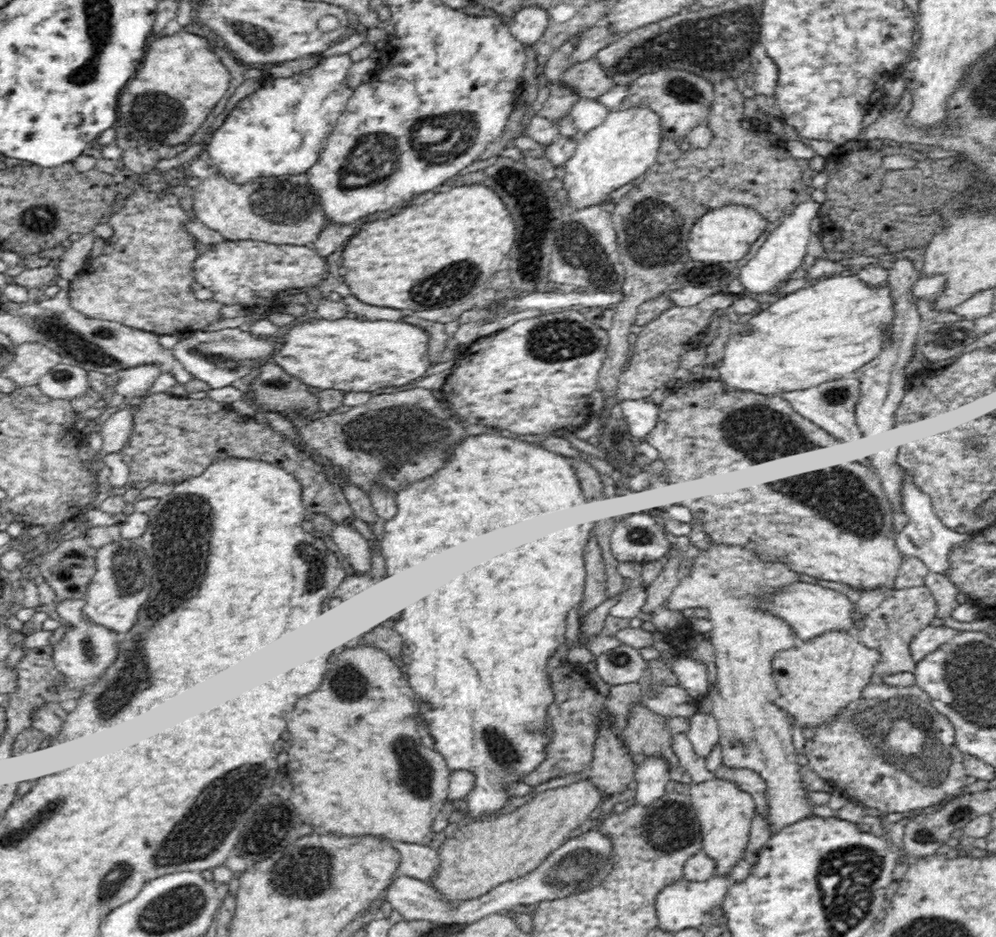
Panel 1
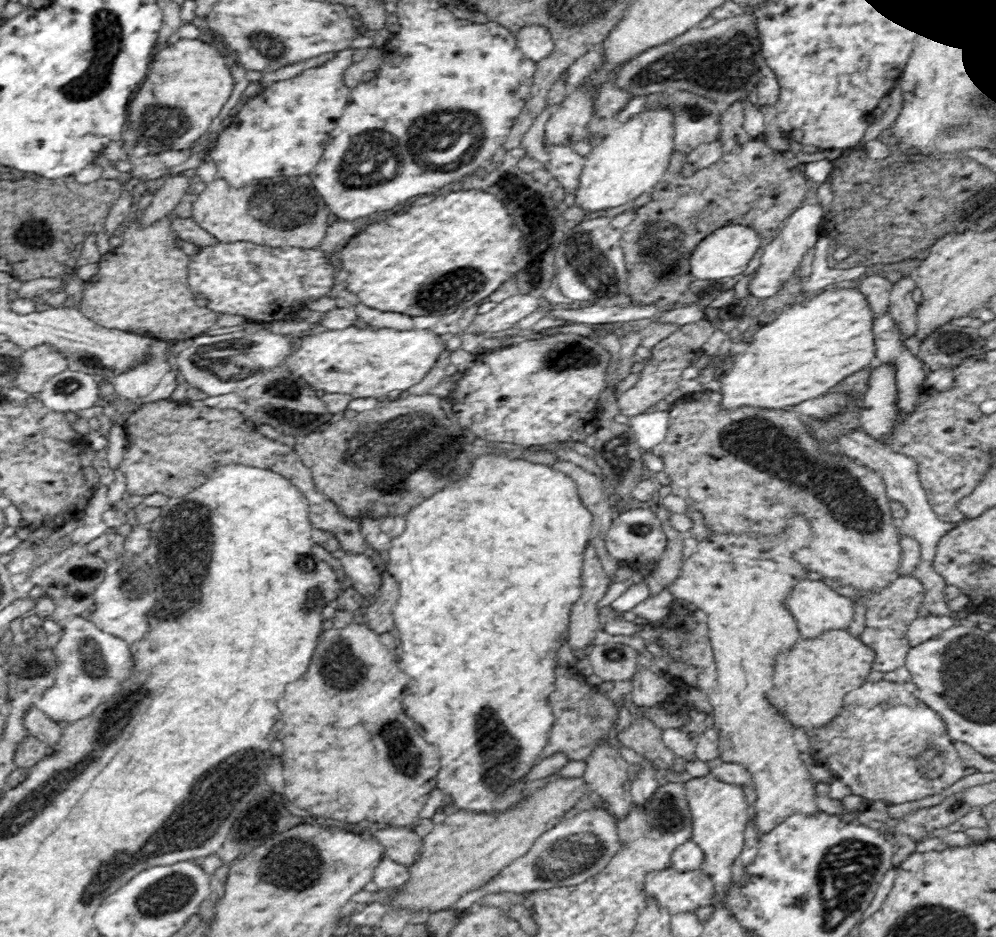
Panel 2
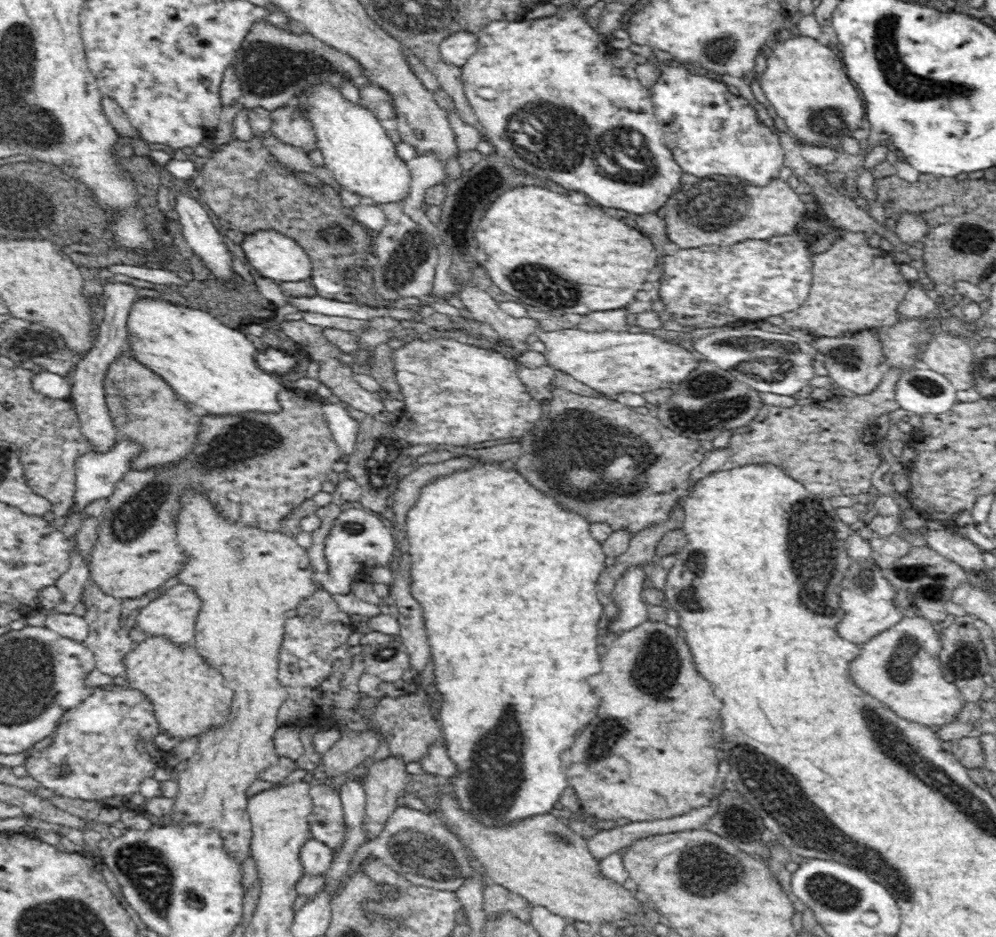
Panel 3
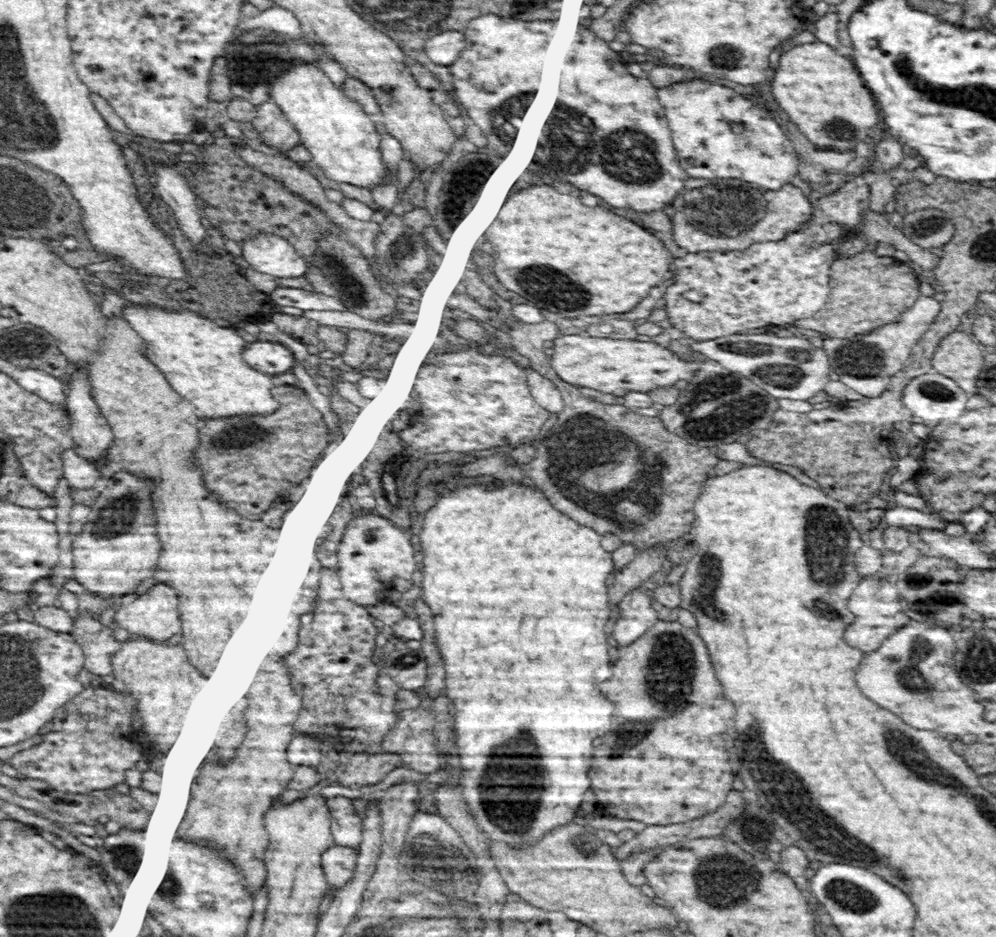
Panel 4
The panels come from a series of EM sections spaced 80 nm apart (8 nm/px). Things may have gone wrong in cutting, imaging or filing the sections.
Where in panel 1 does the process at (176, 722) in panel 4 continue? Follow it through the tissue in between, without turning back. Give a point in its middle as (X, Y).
(818, 678)

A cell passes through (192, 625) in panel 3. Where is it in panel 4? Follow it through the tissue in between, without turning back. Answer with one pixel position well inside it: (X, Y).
(157, 616)

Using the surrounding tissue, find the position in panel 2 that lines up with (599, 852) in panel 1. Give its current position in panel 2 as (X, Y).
(594, 839)

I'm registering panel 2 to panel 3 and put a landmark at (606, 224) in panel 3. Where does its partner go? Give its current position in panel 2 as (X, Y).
(389, 224)

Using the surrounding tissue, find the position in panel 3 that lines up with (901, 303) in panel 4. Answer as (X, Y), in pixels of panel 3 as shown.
(888, 297)

